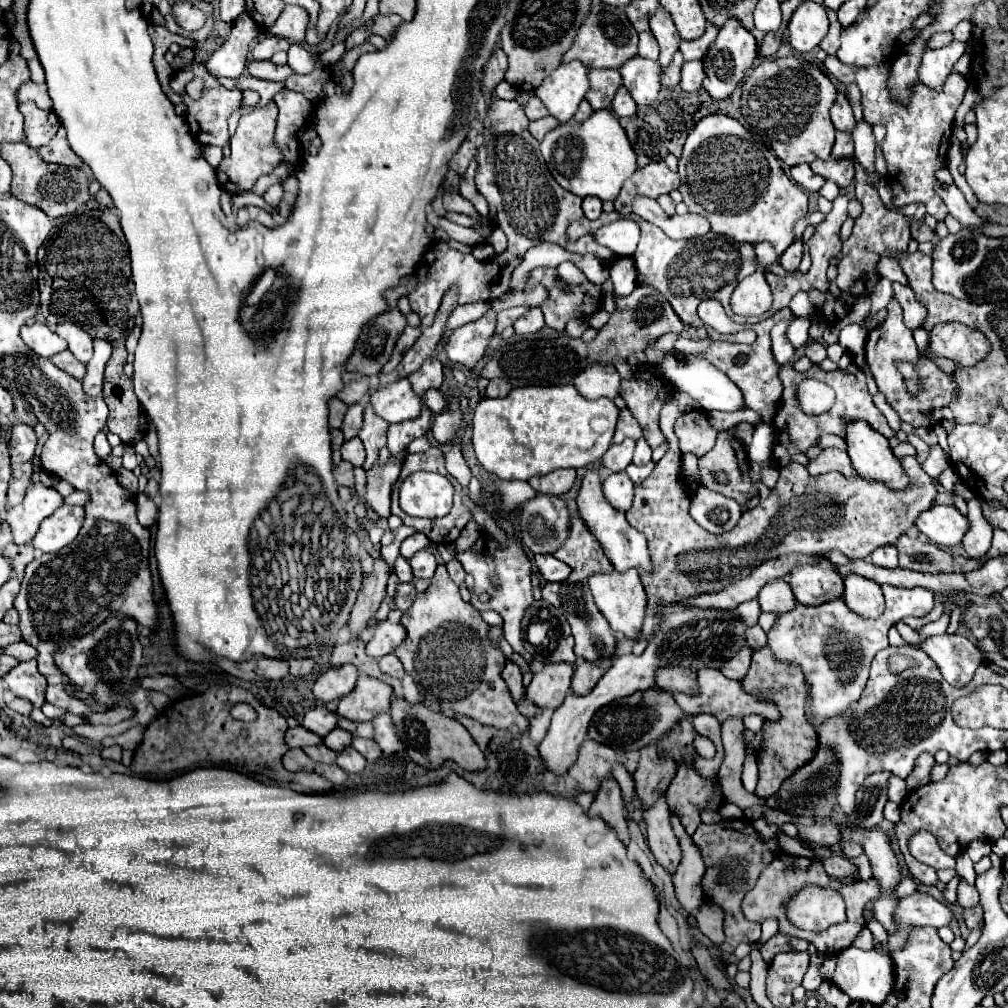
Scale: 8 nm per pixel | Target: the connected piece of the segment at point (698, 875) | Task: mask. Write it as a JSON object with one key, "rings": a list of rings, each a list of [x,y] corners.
{"rings":[[[671,814],[671,826],[683,852],[677,872],[673,874],[675,894],[689,914],[697,914],[699,906],[705,902],[705,894],[701,886],[701,880],[705,876],[705,862],[693,838],[685,834],[685,828],[681,826],[681,820],[677,818],[677,814]]]}

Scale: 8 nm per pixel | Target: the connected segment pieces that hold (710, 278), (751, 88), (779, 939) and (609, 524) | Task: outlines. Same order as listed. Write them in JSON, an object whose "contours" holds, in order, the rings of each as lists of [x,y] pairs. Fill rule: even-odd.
{"contours":[[[[630,214],[629,218],[635,220],[640,227],[640,242],[635,256],[637,282],[645,286],[653,286],[659,294],[663,294],[677,312],[677,316],[689,326],[703,326],[701,318],[697,316],[697,306],[701,300],[715,298],[729,302],[729,296],[735,290],[735,286],[745,276],[755,272],[753,244],[735,242],[715,232],[707,232],[705,236],[697,236],[691,240],[673,240],[659,227],[636,214]]],[[[775,58],[765,60],[759,66],[751,68],[743,80],[743,94],[741,94],[741,114],[747,124],[759,134],[767,146],[773,148],[779,160],[787,166],[797,164],[811,164],[817,158],[829,158],[833,142],[835,142],[835,128],[829,118],[829,108],[835,102],[835,86],[831,80],[813,64],[797,60],[797,58]]],[[[775,934],[771,940],[767,940],[761,946],[761,956],[767,964],[771,964],[771,960],[775,958],[775,954],[779,952],[791,952],[791,950],[807,950],[809,944],[805,944],[799,938],[789,938],[785,934]]],[[[587,472],[585,478],[583,478],[583,484],[581,484],[581,490],[579,490],[579,496],[577,496],[577,506],[579,506],[579,514],[581,518],[585,520],[585,524],[589,526],[591,532],[597,534],[597,540],[601,542],[607,558],[611,560],[611,564],[615,566],[615,570],[623,572],[623,570],[629,570],[629,568],[639,568],[643,566],[645,570],[651,570],[651,564],[649,564],[649,550],[647,550],[647,540],[641,532],[633,530],[627,520],[625,520],[625,514],[623,512],[617,512],[603,496],[601,492],[601,480],[599,480],[599,472]]]]}

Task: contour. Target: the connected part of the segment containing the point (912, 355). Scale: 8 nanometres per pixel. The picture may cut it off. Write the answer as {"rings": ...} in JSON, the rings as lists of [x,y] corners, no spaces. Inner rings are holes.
{"rings":[[[891,298],[889,306],[887,306],[887,320],[873,328],[867,336],[867,344],[865,344],[865,358],[869,362],[871,374],[879,386],[879,390],[885,394],[887,402],[891,404],[891,408],[899,414],[899,418],[903,422],[909,422],[913,426],[925,426],[931,428],[933,424],[937,424],[933,420],[933,412],[947,406],[951,402],[953,390],[955,390],[955,382],[953,376],[943,374],[929,358],[921,358],[915,340],[913,340],[913,332],[903,324],[903,314],[901,314],[901,306],[895,298]],[[899,362],[911,362],[915,366],[915,372],[919,376],[919,392],[913,394],[909,392],[909,388],[905,386],[905,380],[901,378],[897,364]]]}

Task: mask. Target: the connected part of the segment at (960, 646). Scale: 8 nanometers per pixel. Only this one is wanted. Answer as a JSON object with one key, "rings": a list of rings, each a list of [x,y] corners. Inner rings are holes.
{"rings":[[[941,634],[921,642],[921,648],[939,666],[951,686],[967,686],[975,670],[983,664],[979,648],[965,636]]]}

